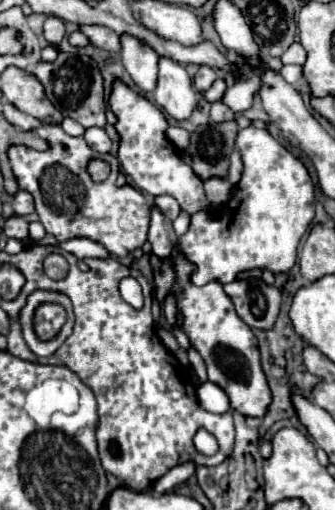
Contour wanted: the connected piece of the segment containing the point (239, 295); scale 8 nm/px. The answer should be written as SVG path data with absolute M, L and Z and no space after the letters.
M233 280L225 292L235 304L239 318L251 328L267 330L275 324L281 304L281 292L263 280Z

